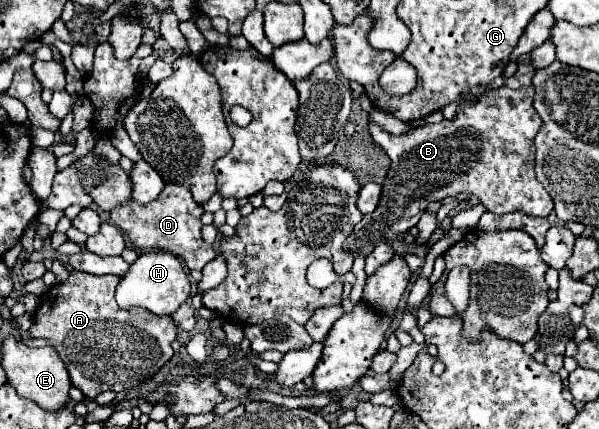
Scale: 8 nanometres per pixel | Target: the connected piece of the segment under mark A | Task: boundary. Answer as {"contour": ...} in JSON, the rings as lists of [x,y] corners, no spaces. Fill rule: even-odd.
{"contour":[[[70,272],[68,282],[52,286],[36,310],[30,338],[46,338],[66,364],[72,384],[94,400],[100,392],[126,392],[150,380],[174,354],[172,340],[176,324],[172,318],[160,318],[144,308],[122,310],[114,300],[120,278],[94,276],[88,272]]]}

